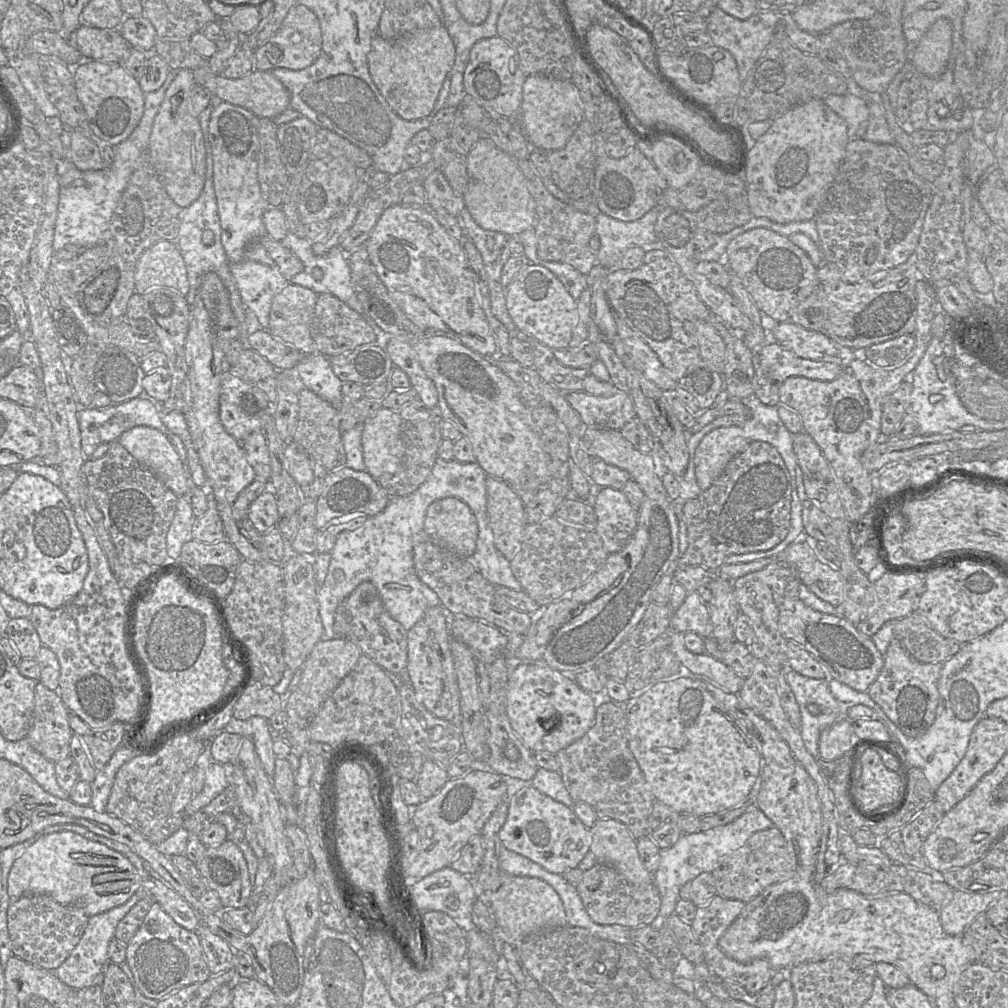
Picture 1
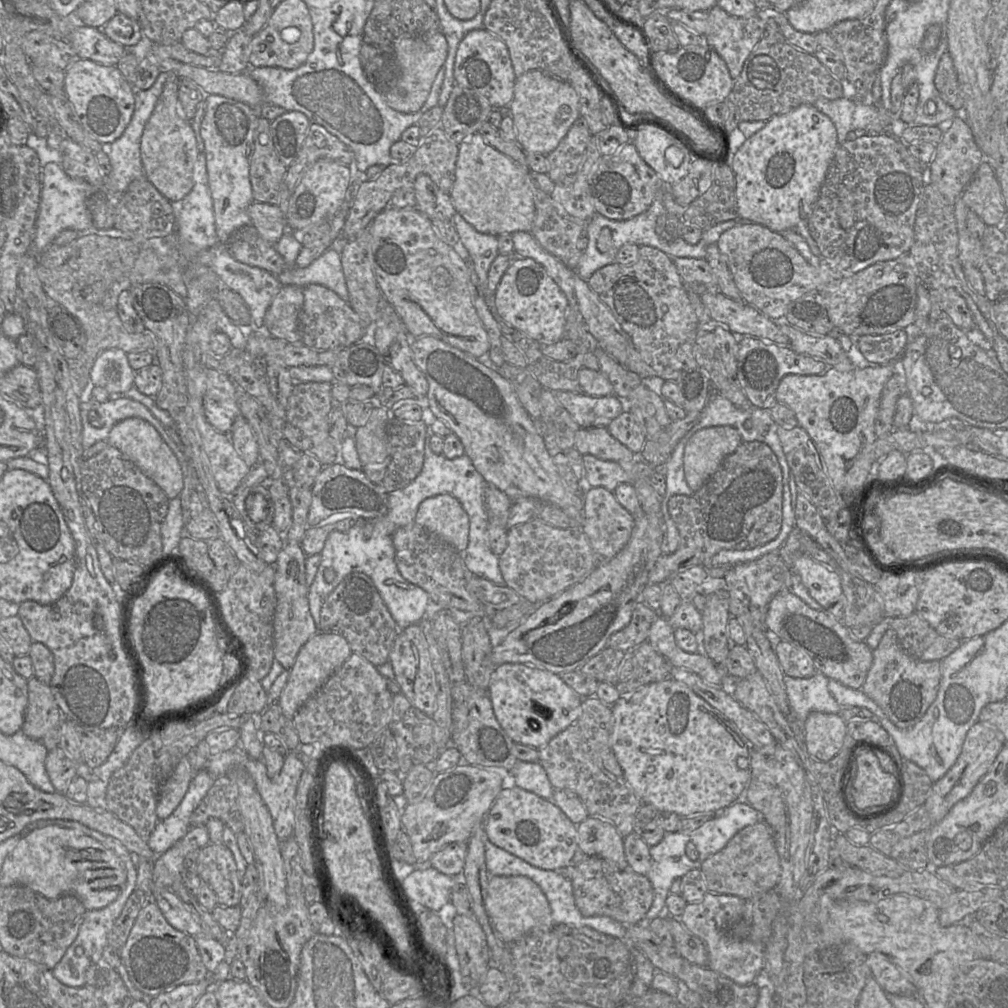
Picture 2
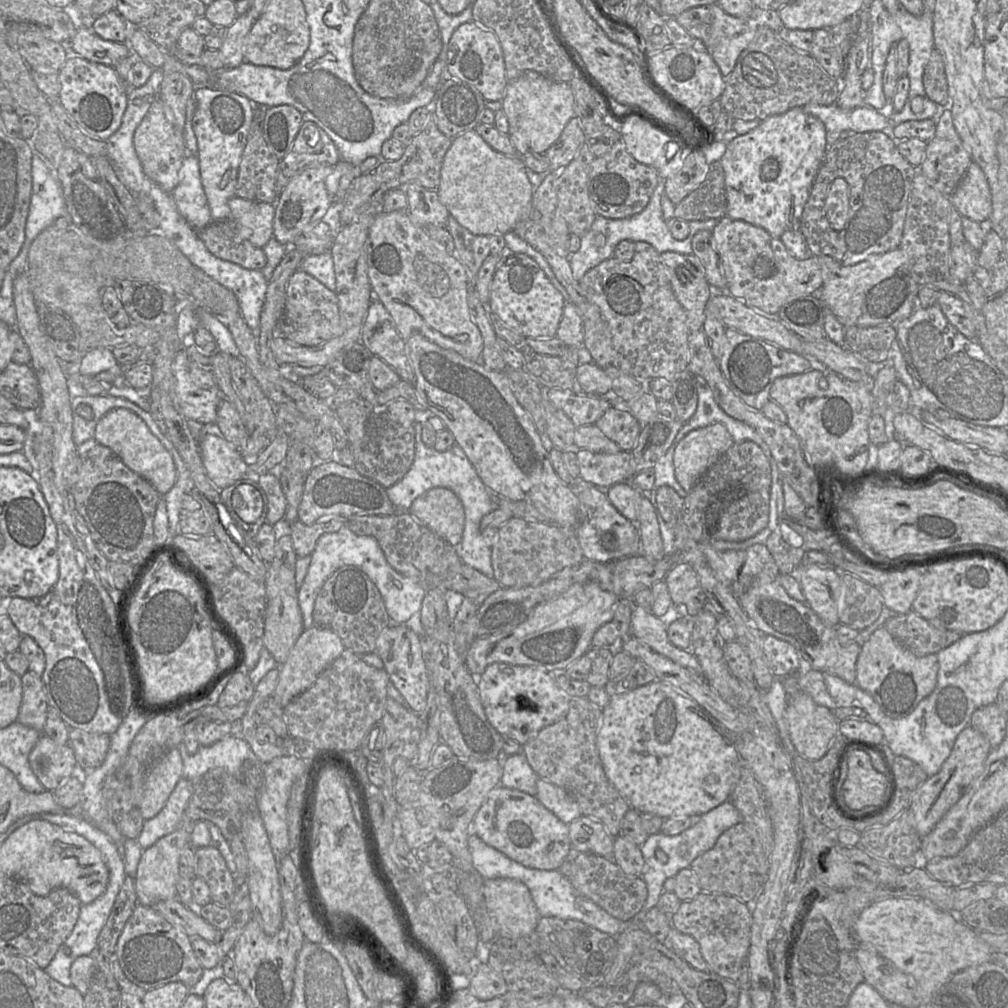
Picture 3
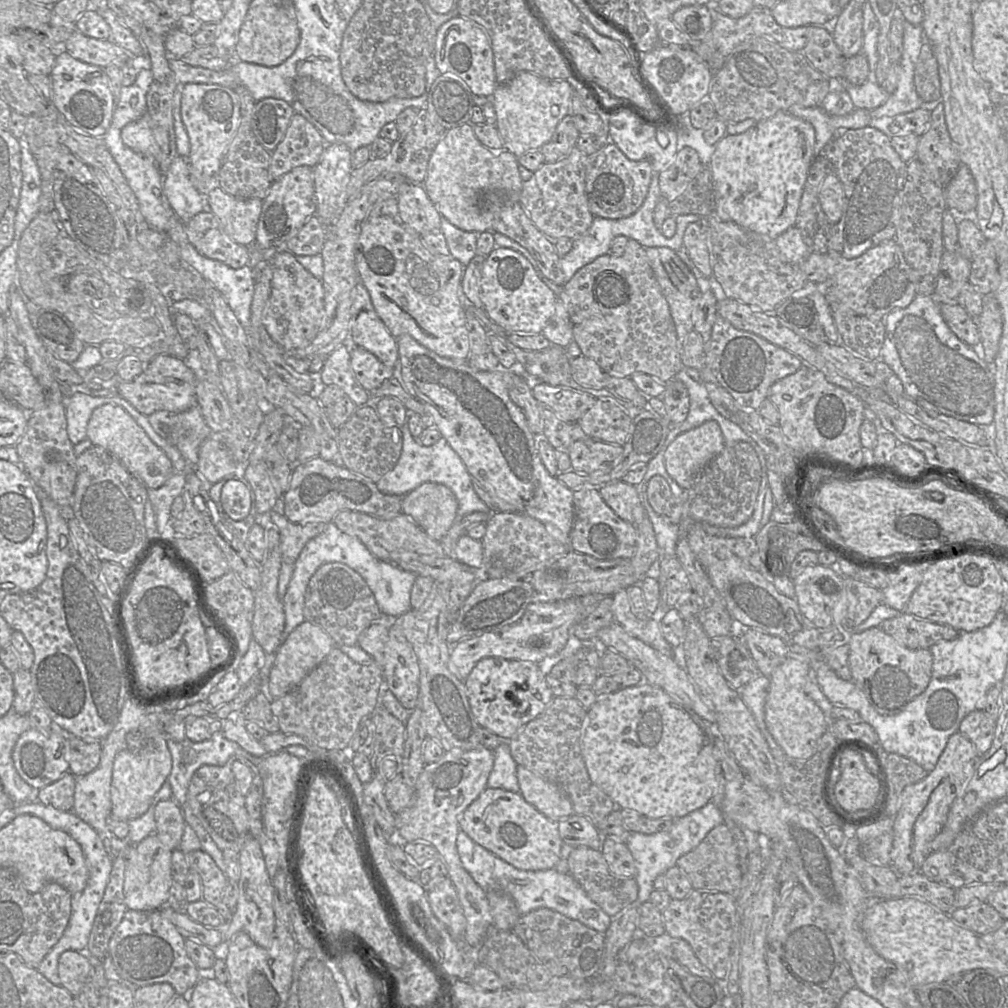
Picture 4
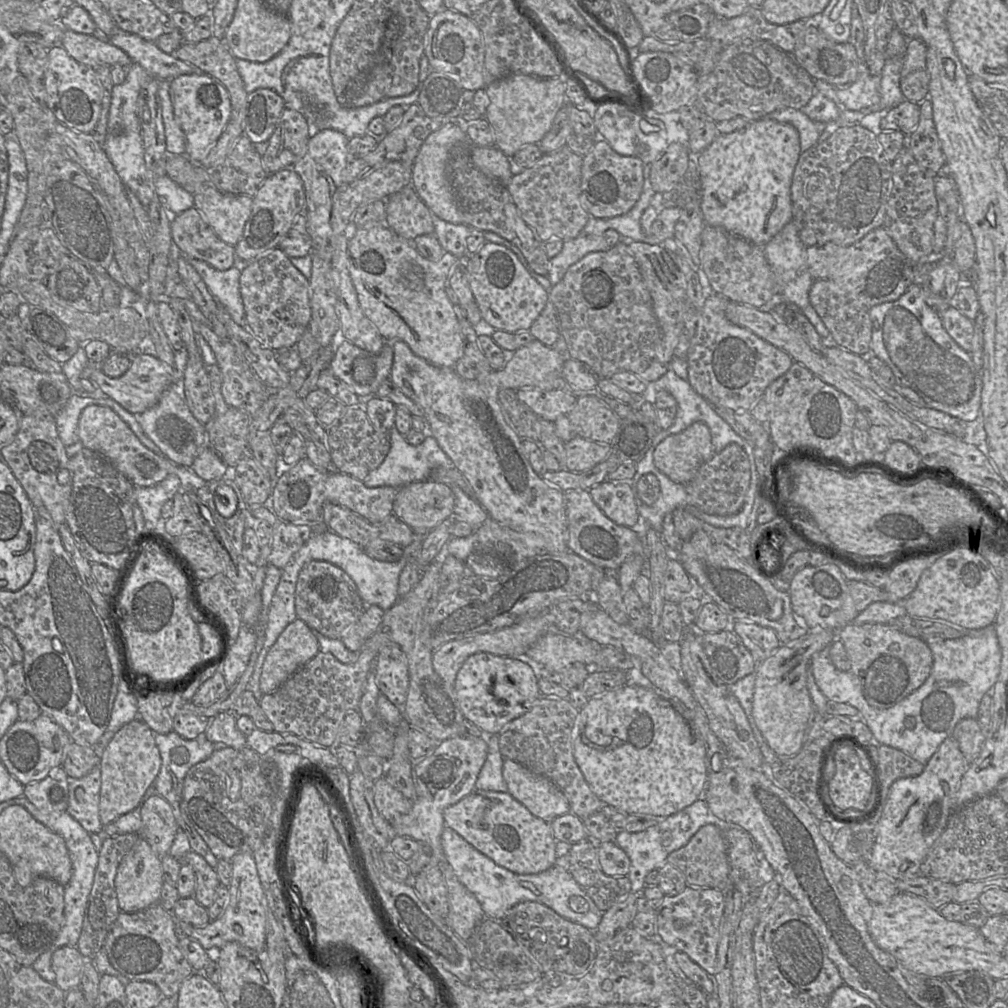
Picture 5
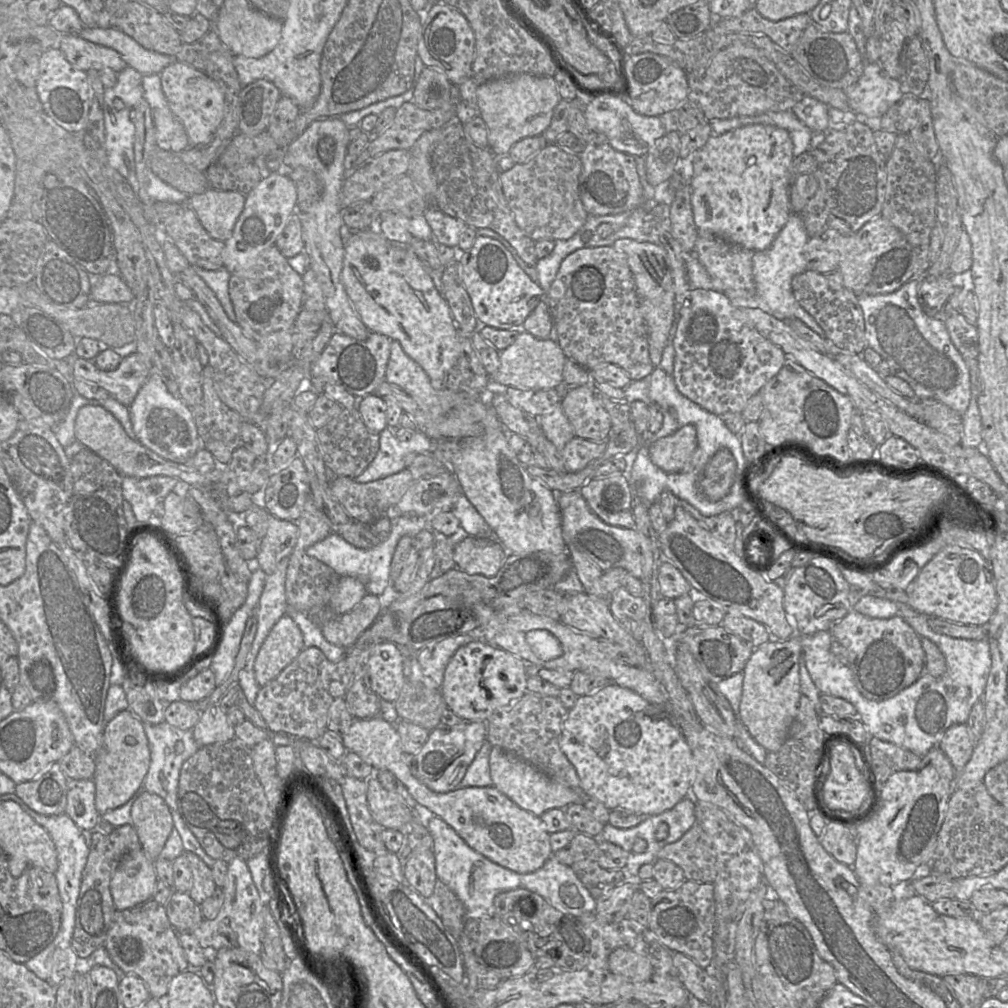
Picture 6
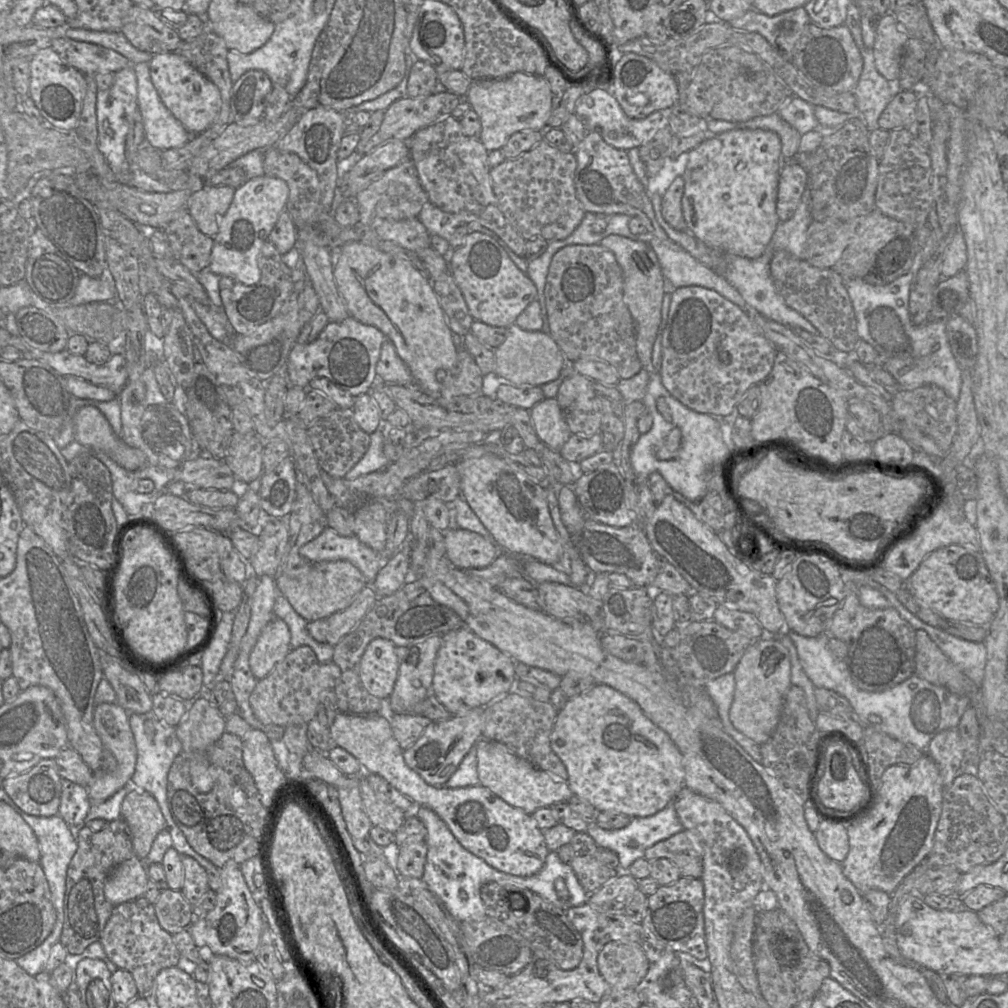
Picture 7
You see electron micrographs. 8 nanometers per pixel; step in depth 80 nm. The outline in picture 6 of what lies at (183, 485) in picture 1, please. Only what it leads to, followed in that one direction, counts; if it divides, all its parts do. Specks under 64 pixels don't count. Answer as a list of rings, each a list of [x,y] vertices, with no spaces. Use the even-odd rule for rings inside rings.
[[[98,405],[84,406],[79,410],[75,436],[77,441],[108,461],[123,476],[134,478],[170,476],[176,477],[192,487],[227,485],[228,481],[232,480],[232,472],[227,465],[218,465],[212,470],[200,470],[192,465],[175,463],[162,458],[136,439],[131,438],[116,417]]]

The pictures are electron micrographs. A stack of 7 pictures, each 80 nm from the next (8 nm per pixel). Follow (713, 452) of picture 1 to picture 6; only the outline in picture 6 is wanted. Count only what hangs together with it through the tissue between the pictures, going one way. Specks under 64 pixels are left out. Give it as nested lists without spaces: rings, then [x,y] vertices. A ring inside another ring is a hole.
[[[686,425],[649,445],[652,463],[666,473],[682,472],[697,448],[697,431]]]

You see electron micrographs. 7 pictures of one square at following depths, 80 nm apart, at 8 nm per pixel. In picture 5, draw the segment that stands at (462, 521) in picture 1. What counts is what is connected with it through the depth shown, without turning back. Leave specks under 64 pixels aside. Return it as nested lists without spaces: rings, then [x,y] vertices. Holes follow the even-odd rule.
[[[424,480],[399,489],[393,513],[415,532],[425,534],[454,515],[455,495],[446,483]]]

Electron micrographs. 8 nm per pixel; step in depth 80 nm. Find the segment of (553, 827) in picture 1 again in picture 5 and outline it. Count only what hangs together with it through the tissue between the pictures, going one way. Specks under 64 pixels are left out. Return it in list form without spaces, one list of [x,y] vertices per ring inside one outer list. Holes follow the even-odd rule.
[[[476,789],[444,811],[446,826],[454,829],[467,842],[497,865],[516,874],[538,874],[556,864],[556,842],[550,823],[534,816],[509,792]]]

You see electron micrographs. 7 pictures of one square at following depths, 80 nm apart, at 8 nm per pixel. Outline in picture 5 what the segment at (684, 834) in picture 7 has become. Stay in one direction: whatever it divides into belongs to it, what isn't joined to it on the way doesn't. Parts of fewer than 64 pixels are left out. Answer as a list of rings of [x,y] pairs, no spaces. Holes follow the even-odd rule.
[[[715,824],[702,826],[685,846],[668,855],[667,862],[684,874],[688,886],[713,888],[725,895],[732,889],[728,846],[720,828]]]

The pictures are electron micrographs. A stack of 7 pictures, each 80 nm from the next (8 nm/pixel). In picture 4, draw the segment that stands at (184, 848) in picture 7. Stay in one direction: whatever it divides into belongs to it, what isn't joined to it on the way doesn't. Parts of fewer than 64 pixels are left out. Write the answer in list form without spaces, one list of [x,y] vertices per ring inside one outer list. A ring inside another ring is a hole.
[[[221,732],[215,733],[209,739],[201,742],[192,742],[188,739],[181,742],[167,740],[167,746],[172,757],[172,769],[167,780],[172,790],[170,800],[174,801],[182,809],[186,824],[193,828],[200,840],[201,849],[208,853],[213,858],[217,866],[223,871],[223,873],[225,873],[223,852],[217,847],[215,842],[203,828],[197,816],[193,813],[193,810],[187,802],[187,789],[193,774],[203,765],[223,766],[233,756],[240,755],[241,757],[249,759],[260,771],[261,758],[245,752],[238,744],[226,739]]]

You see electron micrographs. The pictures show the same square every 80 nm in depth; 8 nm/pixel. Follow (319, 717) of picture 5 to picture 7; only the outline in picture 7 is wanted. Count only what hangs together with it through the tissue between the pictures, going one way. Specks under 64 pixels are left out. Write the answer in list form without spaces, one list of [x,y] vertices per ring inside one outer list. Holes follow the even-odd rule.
[[[298,647],[291,650],[265,678],[257,681],[250,696],[251,708],[263,724],[282,727],[307,724],[317,718],[322,694],[333,691],[340,676],[338,665],[333,662],[321,664],[310,647]]]

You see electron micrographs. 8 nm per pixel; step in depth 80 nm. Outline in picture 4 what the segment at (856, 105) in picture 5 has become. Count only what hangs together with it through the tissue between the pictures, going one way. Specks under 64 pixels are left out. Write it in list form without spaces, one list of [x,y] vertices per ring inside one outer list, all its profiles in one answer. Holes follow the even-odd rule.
[[[875,70],[862,85],[852,85],[843,78],[840,82],[843,86],[841,91],[846,91],[849,94],[855,108],[872,110],[884,104],[890,95],[877,83]]]

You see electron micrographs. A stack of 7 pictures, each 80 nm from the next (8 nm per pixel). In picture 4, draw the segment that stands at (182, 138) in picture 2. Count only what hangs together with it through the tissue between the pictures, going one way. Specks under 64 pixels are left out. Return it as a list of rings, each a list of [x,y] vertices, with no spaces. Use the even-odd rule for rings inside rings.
[[[147,115],[138,121],[125,125],[121,129],[121,139],[133,151],[147,157],[153,157],[155,160],[161,152]]]

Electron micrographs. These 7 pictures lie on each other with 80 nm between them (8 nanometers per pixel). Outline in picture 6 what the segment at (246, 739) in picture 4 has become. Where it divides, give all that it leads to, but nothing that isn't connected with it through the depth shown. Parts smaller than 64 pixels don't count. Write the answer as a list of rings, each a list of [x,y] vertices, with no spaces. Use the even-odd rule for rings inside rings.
[[[218,705],[208,706],[200,713],[197,724],[191,729],[193,738],[199,746],[207,746],[232,740],[235,737],[232,726]]]

